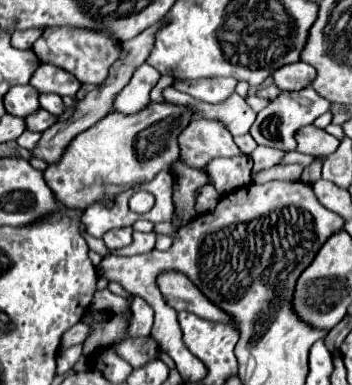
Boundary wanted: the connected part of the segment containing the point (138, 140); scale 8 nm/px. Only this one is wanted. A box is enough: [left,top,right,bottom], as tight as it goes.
[44,103,196,207]

